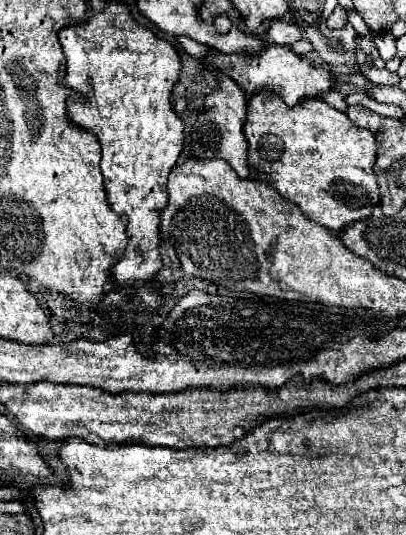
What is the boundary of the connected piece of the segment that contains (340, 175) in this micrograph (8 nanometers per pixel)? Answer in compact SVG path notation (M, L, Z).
M261 89L247 103L247 119L243 125L249 143L249 177L265 181L279 191L281 197L299 205L299 209L315 223L339 231L345 225L365 219L379 205L379 189L373 173L375 137L369 129L361 129L349 121L343 111L333 109L321 99L305 99L297 107L287 107L281 97L269 89Z

